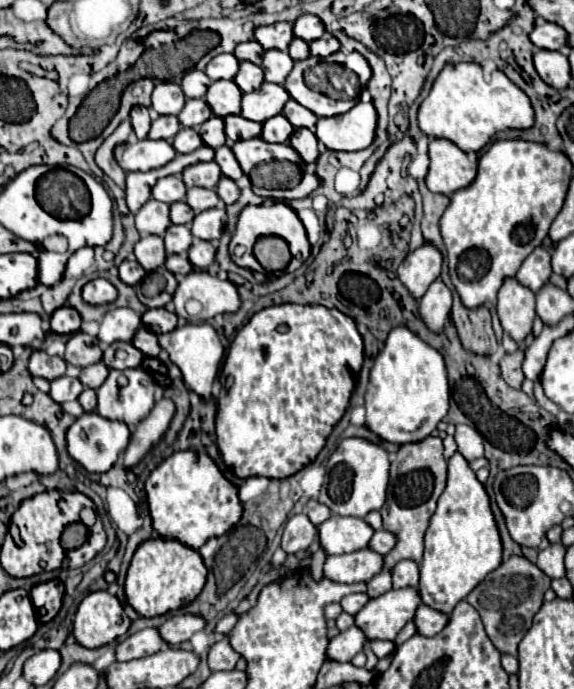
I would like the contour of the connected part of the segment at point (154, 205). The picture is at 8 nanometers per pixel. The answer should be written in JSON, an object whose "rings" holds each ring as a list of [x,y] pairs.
{"rings":[[[147,200],[141,210],[135,214],[135,226],[141,236],[157,234],[163,236],[165,230],[171,226],[169,220],[169,206],[159,200]]]}

